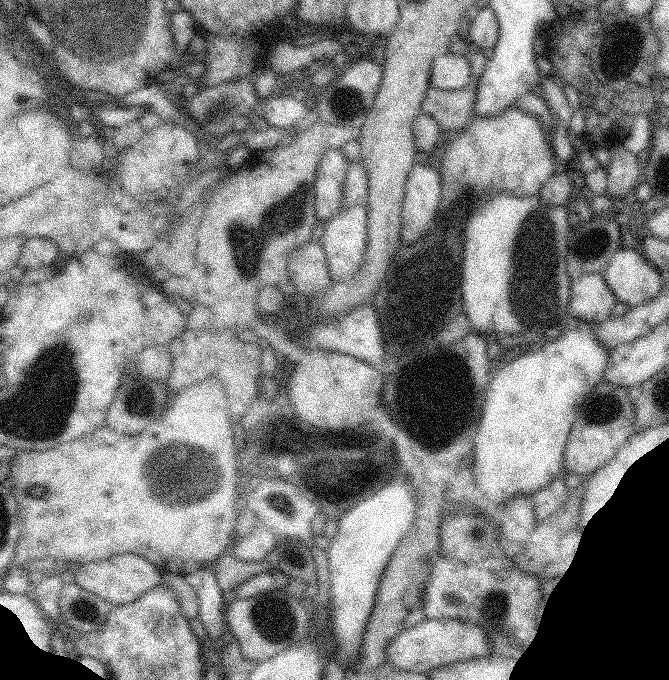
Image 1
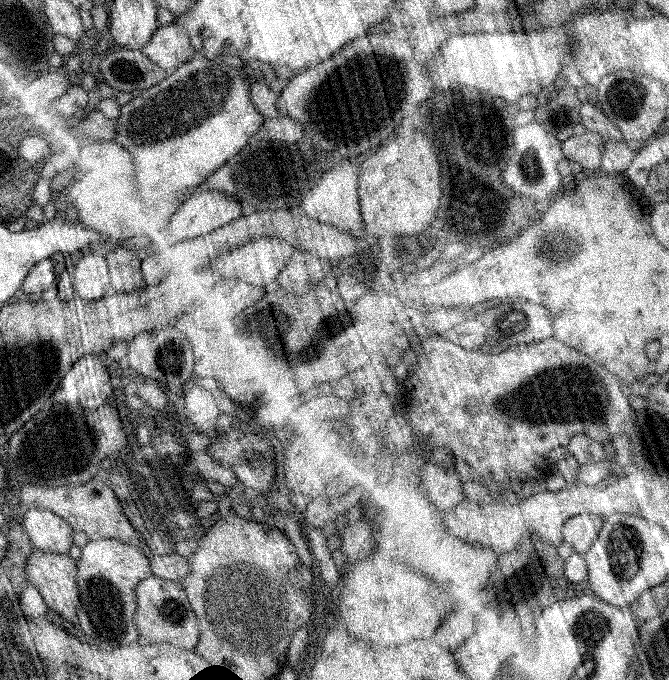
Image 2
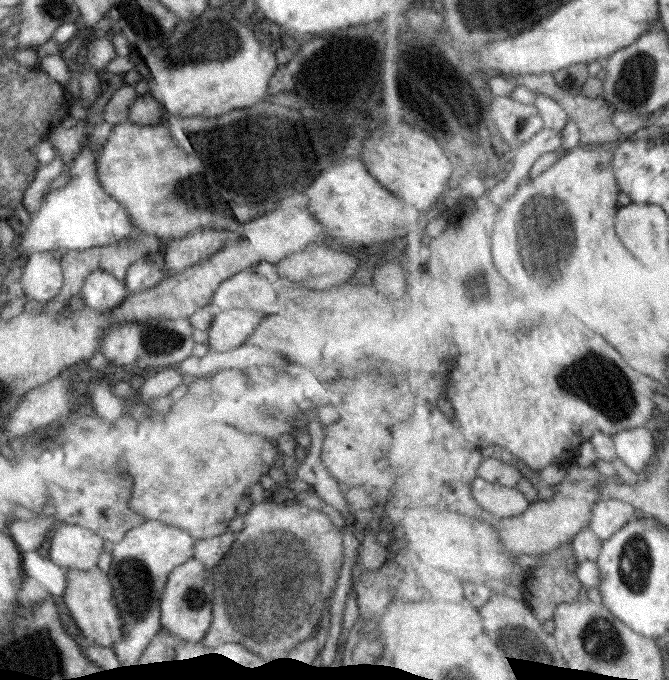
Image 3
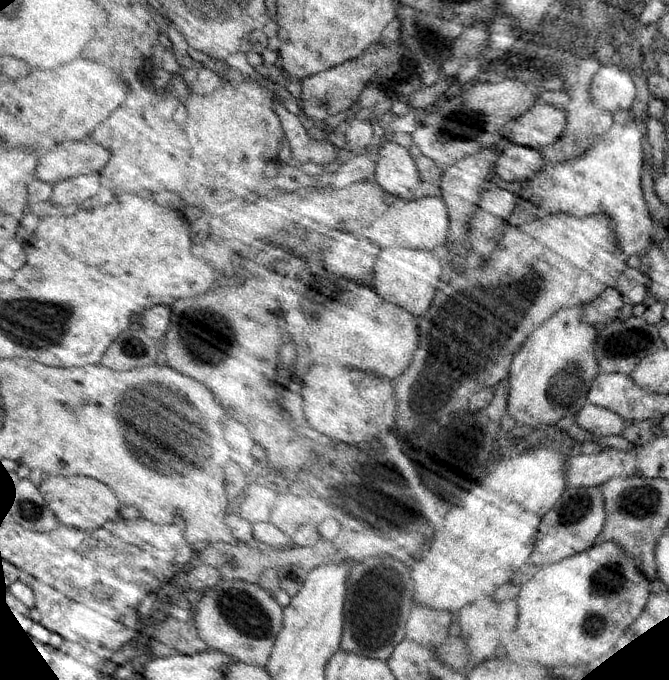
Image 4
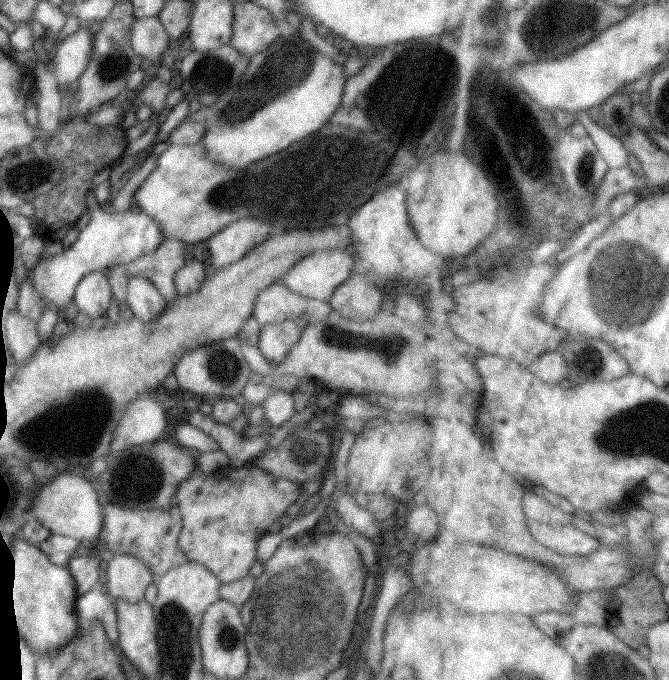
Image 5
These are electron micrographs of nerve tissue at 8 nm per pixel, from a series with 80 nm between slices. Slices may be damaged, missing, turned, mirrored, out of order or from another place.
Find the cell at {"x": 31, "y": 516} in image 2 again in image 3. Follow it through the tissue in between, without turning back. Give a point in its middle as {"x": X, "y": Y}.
{"x": 75, "y": 548}

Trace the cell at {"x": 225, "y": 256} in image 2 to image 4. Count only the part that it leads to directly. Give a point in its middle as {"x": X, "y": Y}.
{"x": 407, "y": 277}

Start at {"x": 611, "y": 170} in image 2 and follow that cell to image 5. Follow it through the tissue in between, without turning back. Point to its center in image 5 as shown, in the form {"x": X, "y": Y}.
{"x": 662, "y": 170}

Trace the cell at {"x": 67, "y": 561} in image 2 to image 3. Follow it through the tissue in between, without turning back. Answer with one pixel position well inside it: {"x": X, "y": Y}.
{"x": 88, "y": 597}

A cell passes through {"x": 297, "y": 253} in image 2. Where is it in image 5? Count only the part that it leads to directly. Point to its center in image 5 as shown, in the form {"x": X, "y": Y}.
{"x": 355, "y": 302}

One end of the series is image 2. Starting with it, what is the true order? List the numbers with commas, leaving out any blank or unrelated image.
2, 1, 5, 3, 4

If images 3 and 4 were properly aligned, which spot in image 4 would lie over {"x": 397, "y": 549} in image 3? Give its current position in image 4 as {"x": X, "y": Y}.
{"x": 146, "y": 71}

